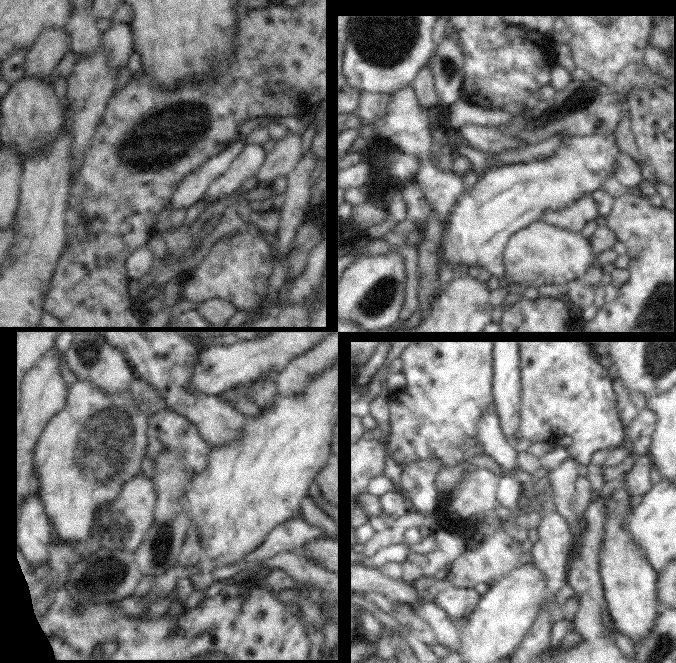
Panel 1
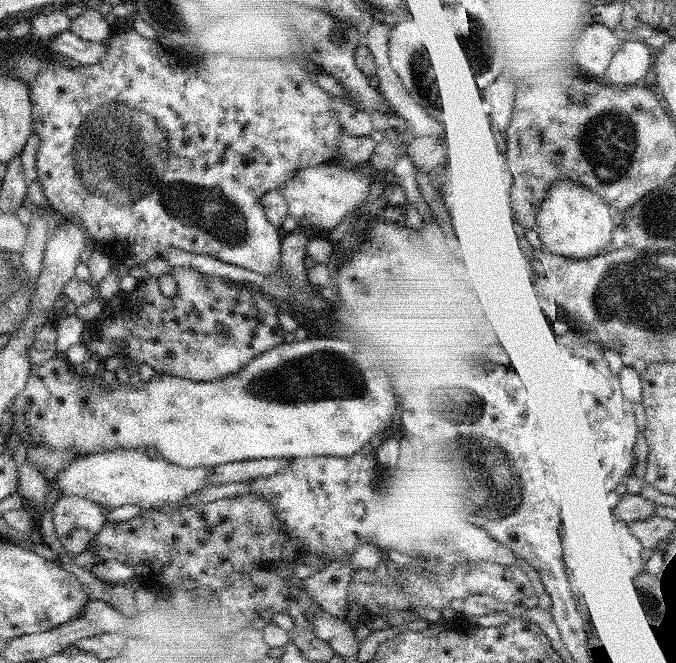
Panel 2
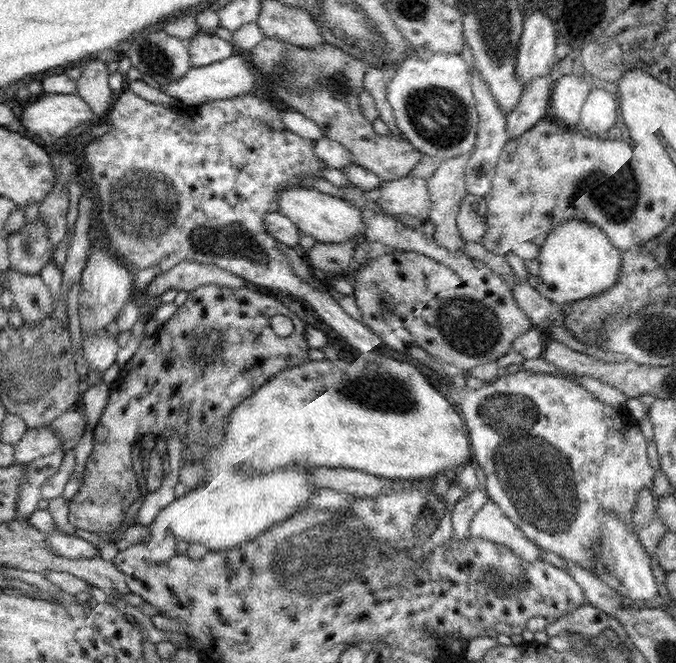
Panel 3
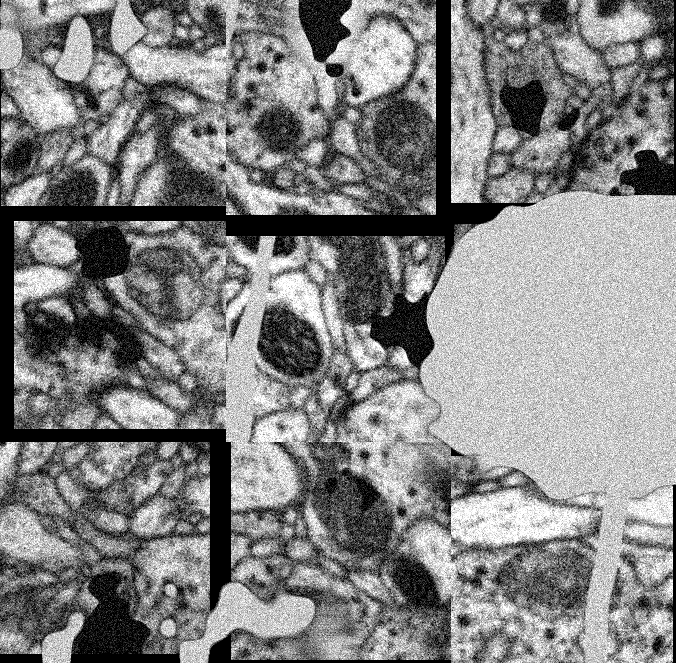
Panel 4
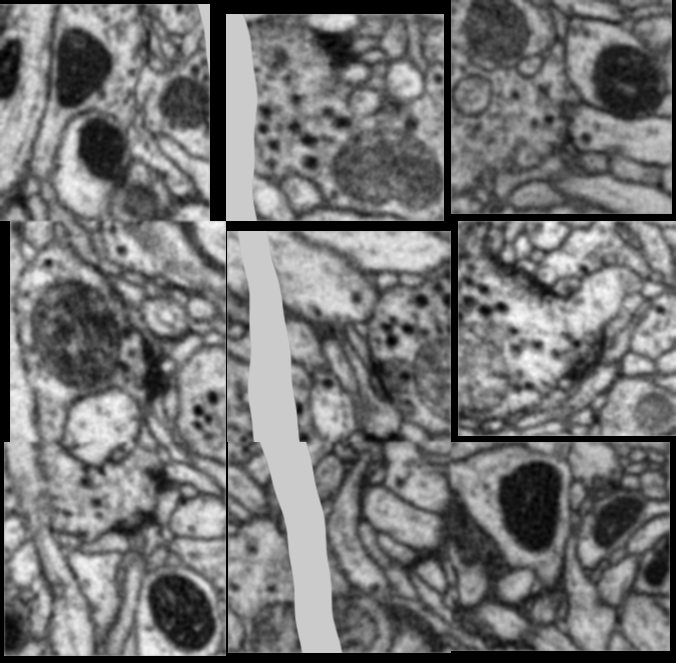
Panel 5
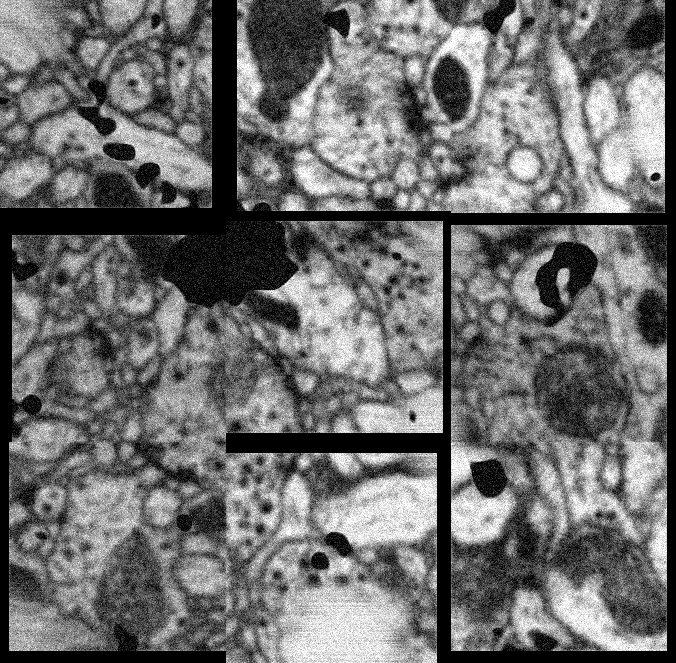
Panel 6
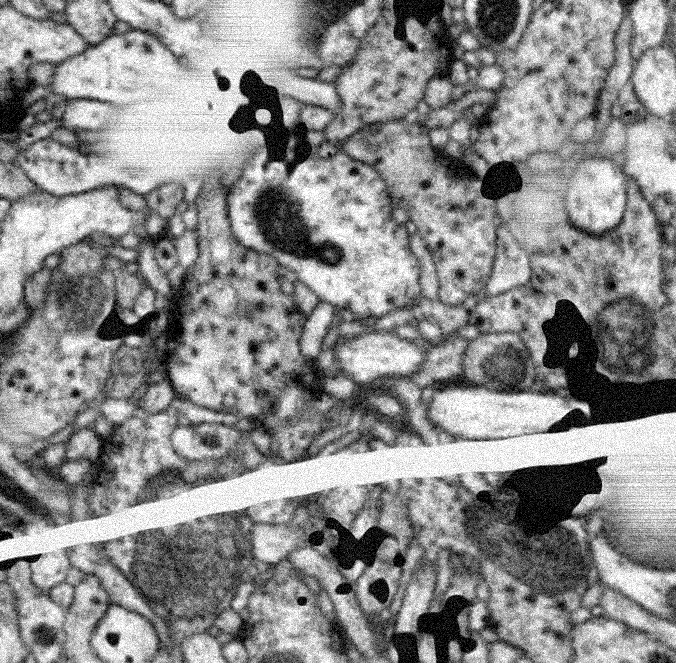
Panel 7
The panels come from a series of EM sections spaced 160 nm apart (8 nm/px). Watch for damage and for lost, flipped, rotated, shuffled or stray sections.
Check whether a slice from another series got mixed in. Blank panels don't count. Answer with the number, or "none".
1

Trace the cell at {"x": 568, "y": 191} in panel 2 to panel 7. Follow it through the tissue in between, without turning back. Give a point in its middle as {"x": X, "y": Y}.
{"x": 596, "y": 197}

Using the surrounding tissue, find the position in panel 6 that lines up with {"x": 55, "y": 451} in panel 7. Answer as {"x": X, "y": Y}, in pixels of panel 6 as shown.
{"x": 18, "y": 513}

